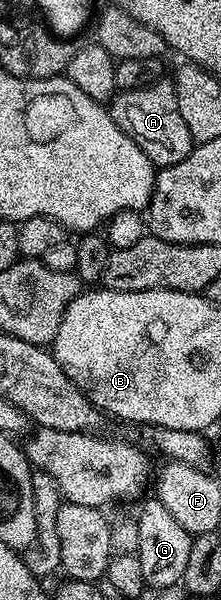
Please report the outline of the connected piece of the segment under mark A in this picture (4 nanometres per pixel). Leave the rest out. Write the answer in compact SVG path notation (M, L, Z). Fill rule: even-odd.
M163 77L158 83L114 95L107 110L115 125L119 125L119 129L123 129L123 133L127 133L127 137L131 137L131 141L135 141L139 149L143 149L145 156L153 162L154 168L175 165L193 152L195 142L182 114L179 113L176 85L168 78Z

